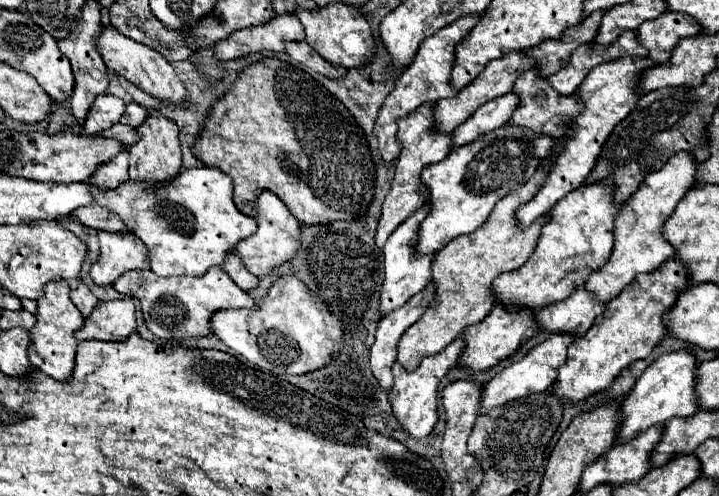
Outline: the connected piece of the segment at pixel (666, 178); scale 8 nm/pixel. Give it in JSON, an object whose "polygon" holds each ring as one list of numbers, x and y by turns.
{"polygon":[[676,154,670,158,658,172,648,174,648,184,642,184,620,208,614,220,614,248,608,262,600,270,592,270,588,280,582,284,584,290,592,292,598,302,610,302,620,294,640,272,654,272,656,266,662,266,668,258,674,256,674,248,662,236,664,220,674,212,682,196,692,188,692,178,696,174,696,164,690,154]]}

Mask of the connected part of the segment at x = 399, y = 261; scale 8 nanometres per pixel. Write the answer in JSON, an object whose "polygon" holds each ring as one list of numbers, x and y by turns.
{"polygon":[[424,210,414,212,406,222,402,222,402,226,396,232,392,232,388,242,384,244,386,274,384,274,384,284,380,292,380,316,386,316,394,308,404,306,416,292,424,290,432,280,432,272,430,272,432,256,422,256,422,254,416,254,416,250,412,250,412,230,416,230,416,222,420,222,420,218,424,218]]}

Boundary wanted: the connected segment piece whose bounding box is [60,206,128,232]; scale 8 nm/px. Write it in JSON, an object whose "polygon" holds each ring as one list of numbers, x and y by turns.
{"polygon":[[84,206,78,208,74,212,70,212,68,216,62,216,60,220,76,220,88,228,94,230,112,230,112,232,124,232,128,230,124,226,124,222,120,222,120,218,112,218,112,214,108,214,108,210,98,208,98,206]]}

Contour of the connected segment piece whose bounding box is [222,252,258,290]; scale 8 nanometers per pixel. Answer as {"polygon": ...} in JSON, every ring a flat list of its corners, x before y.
{"polygon":[[228,254,226,258,224,258,224,264,222,264,222,268,226,270,226,274,242,288,242,290,250,290,250,288,256,288,256,284,258,284,258,278,254,276,254,274,250,274,246,268,244,268,244,264,240,262,240,256,238,254]]}

